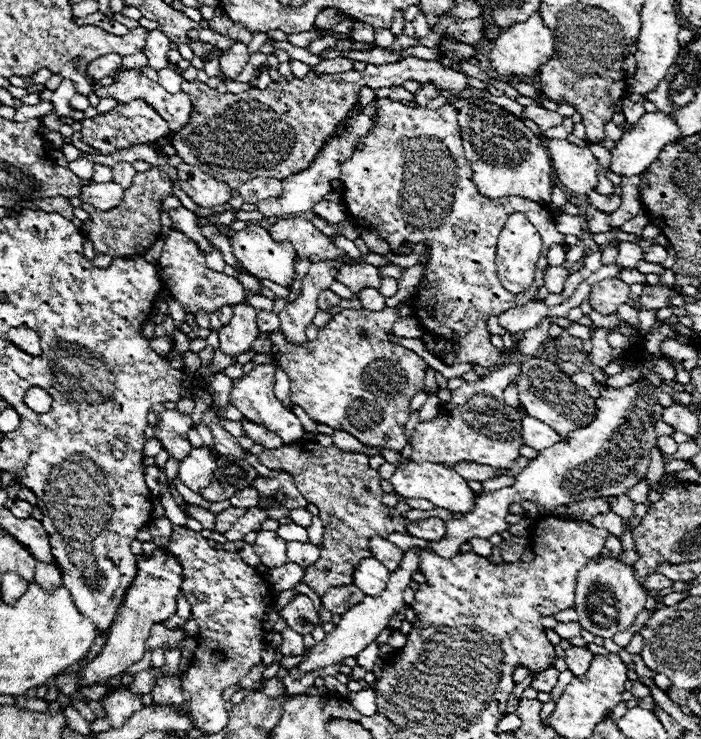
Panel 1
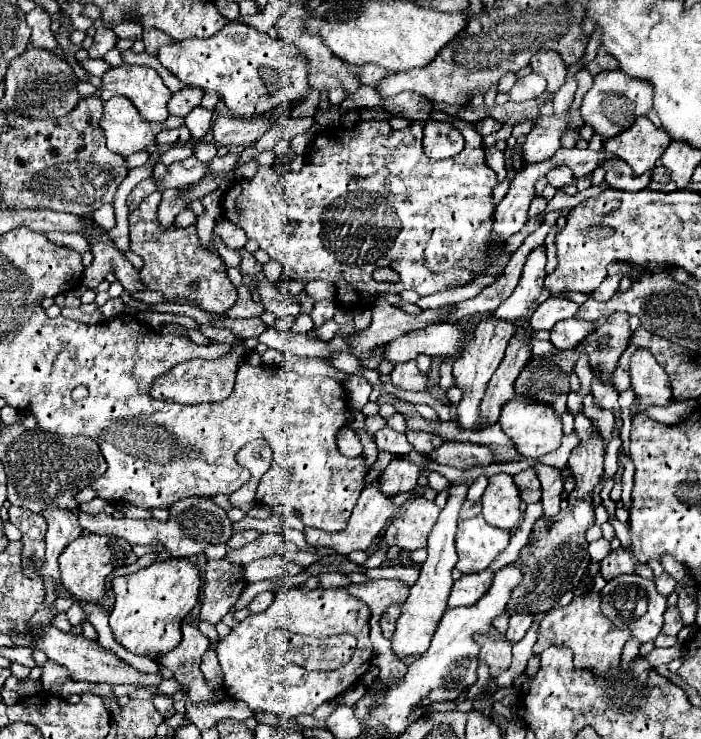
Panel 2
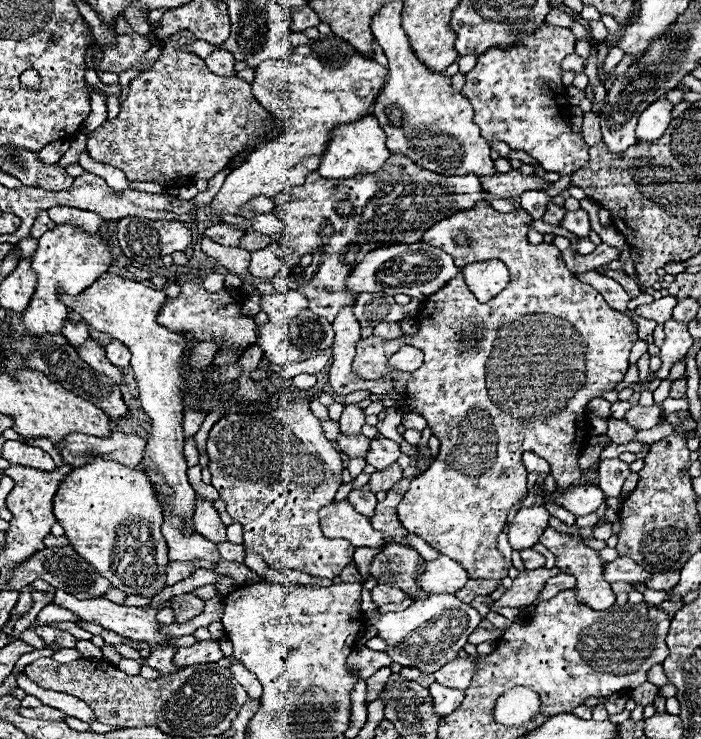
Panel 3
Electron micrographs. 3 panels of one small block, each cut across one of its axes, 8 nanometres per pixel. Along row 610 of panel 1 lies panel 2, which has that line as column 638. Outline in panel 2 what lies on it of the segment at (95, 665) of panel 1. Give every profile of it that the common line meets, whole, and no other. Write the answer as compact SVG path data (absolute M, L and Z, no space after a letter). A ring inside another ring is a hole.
M640 116L632 128L612 140L604 140L604 150L628 162L636 176L640 176L642 172L654 168L654 162L664 154L664 148L668 148L670 142L672 138L664 128L656 128L648 116Z

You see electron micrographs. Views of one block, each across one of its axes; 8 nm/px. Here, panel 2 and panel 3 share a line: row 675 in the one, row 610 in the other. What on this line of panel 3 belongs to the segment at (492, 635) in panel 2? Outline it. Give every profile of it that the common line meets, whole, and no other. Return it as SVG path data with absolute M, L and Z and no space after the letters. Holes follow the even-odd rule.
M536 568L536 570L522 570L514 578L512 586L506 590L502 598L498 598L490 610L498 612L500 608L520 608L520 606L530 606L534 598L540 594L540 588L548 582L550 576L556 576L556 568Z

